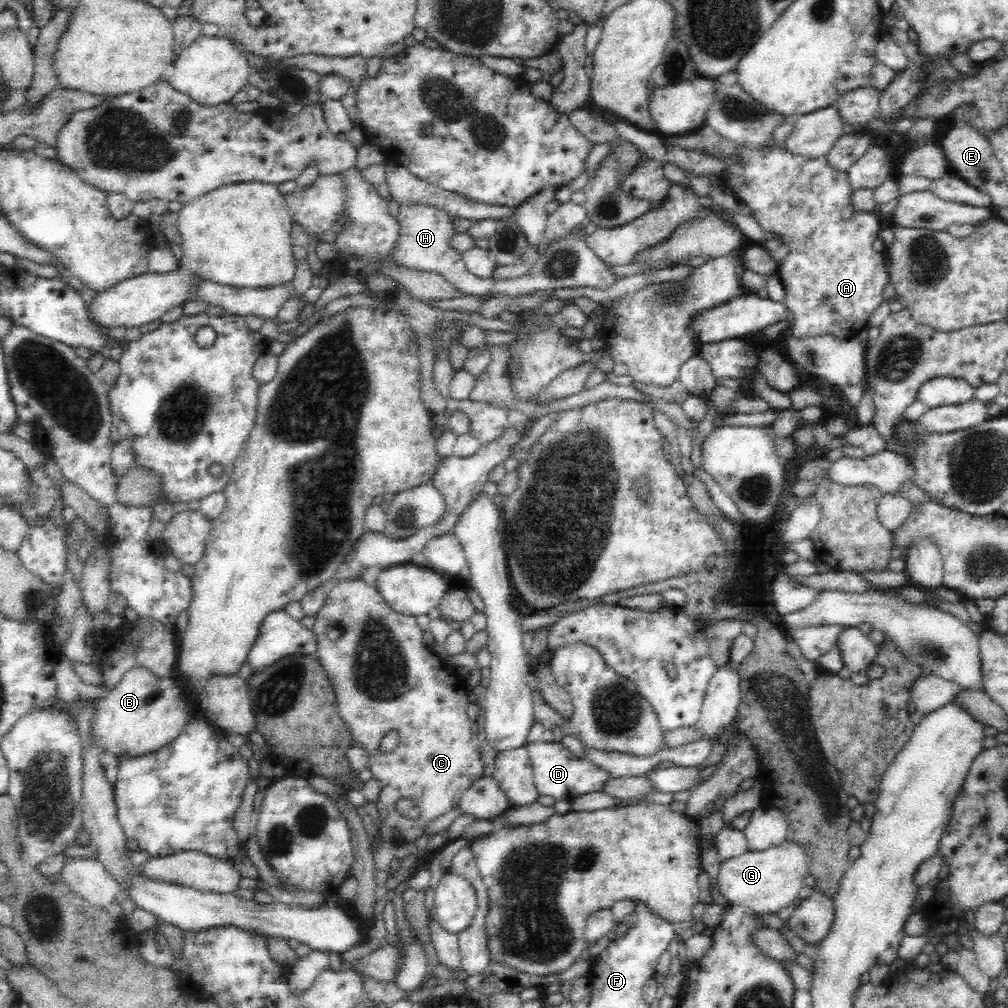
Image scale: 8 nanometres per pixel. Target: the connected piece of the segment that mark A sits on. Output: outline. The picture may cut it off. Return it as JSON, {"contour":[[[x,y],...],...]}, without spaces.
{"contour":[[[609,116],[609,121],[615,126],[617,133],[621,138],[626,142],[633,144],[637,150],[640,151],[640,154],[648,158],[652,158],[656,161],[663,163],[664,161],[672,162],[676,166],[680,167],[683,171],[688,171],[694,175],[700,175],[708,177],[711,174],[718,175],[722,179],[724,189],[736,197],[740,203],[746,203],[748,207],[753,211],[753,216],[755,220],[760,224],[760,227],[765,231],[765,233],[776,234],[776,236],[783,237],[785,242],[782,245],[788,246],[790,253],[784,260],[779,262],[779,268],[777,275],[782,284],[784,284],[784,289],[786,290],[786,299],[785,305],[787,309],[792,314],[792,331],[791,334],[795,338],[804,338],[804,336],[822,336],[822,334],[829,334],[830,336],[835,336],[836,338],[852,338],[858,336],[858,333],[867,327],[867,320],[869,316],[873,313],[873,310],[876,310],[876,307],[884,302],[883,291],[886,288],[886,284],[890,281],[890,276],[887,272],[887,259],[884,252],[878,253],[873,250],[873,243],[876,241],[876,238],[879,238],[879,233],[881,232],[880,226],[880,215],[876,215],[874,210],[871,212],[863,212],[854,209],[850,205],[850,198],[853,194],[851,189],[847,171],[840,172],[839,170],[834,170],[827,159],[827,156],[820,156],[820,158],[804,158],[801,154],[795,154],[788,152],[787,150],[780,150],[779,148],[772,148],[771,146],[764,146],[764,148],[744,148],[739,144],[736,144],[734,148],[734,154],[730,156],[712,156],[711,154],[706,154],[705,152],[698,152],[697,150],[686,150],[677,146],[677,144],[671,144],[669,138],[671,135],[661,135],[658,132],[650,132],[644,129],[638,128],[636,125],[630,124],[628,121],[623,121],[622,119],[613,118]]]}

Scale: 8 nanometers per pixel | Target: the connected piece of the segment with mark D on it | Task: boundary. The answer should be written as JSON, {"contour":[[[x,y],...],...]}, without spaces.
{"contour":[[[532,742],[526,745],[526,750],[533,767],[533,782],[536,790],[540,795],[552,796],[556,801],[570,801],[582,794],[602,791],[606,782],[611,780],[611,777],[602,768],[575,756],[570,750],[562,747],[560,743]]]}

